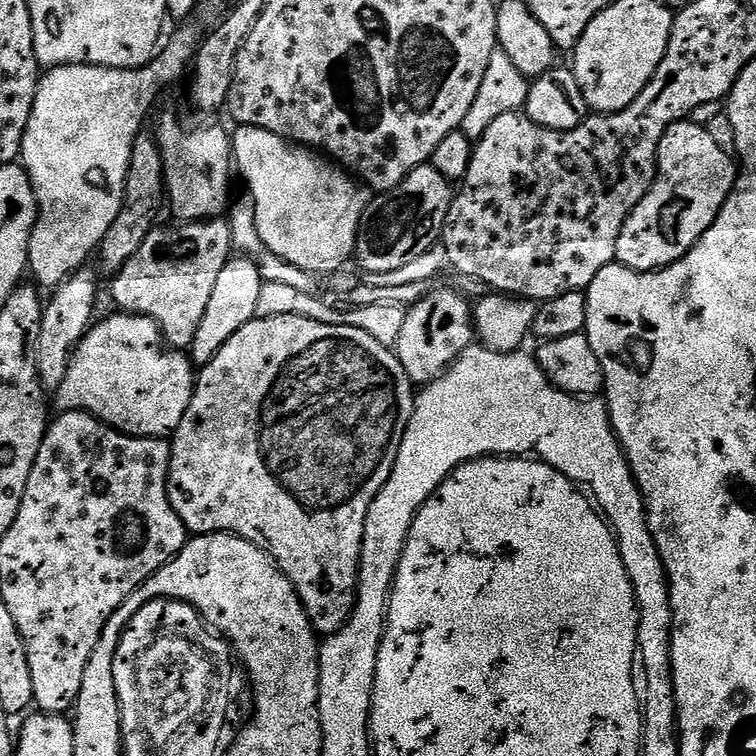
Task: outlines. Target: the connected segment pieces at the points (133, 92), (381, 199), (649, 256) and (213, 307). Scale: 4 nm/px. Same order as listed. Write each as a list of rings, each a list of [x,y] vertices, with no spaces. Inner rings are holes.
[[[184,28],[176,36],[176,52],[157,51],[155,57],[148,61],[143,68],[99,68],[93,64],[67,64],[61,68],[49,68],[40,77],[40,82],[36,86],[36,97],[34,98],[34,106],[30,110],[30,118],[28,125],[24,131],[22,138],[22,146],[18,157],[19,163],[25,172],[28,173],[32,189],[36,195],[38,211],[36,213],[36,225],[32,227],[32,237],[28,243],[28,268],[36,275],[35,283],[41,289],[55,290],[58,285],[63,282],[72,273],[85,267],[89,263],[88,255],[95,253],[99,249],[102,238],[106,234],[106,230],[110,230],[110,226],[114,222],[114,218],[118,218],[118,214],[124,205],[124,183],[126,182],[126,170],[130,166],[130,150],[134,146],[137,136],[141,135],[142,128],[140,123],[144,120],[144,115],[152,108],[152,103],[156,100],[156,95],[163,88],[171,86],[175,80],[185,79],[186,73],[189,71],[190,65],[196,55],[196,51],[200,48],[202,32],[196,28]]]
[[[431,162],[418,165],[399,186],[369,199],[356,235],[355,263],[384,278],[423,261],[423,252],[441,239],[453,199],[453,185]]]
[[[691,119],[679,120],[666,130],[660,143],[660,153],[656,156],[656,171],[651,190],[642,198],[642,202],[638,202],[638,206],[634,206],[622,226],[622,234],[618,234],[615,263],[635,272],[656,272],[681,260],[699,242],[702,234],[710,230],[726,198],[735,188],[738,175],[737,165],[730,153],[722,150],[710,138],[705,125],[693,124]]]
[[[229,259],[228,264],[218,274],[218,283],[214,285],[214,295],[210,297],[210,303],[206,305],[206,314],[202,317],[202,326],[198,326],[198,334],[194,334],[194,342],[190,349],[190,359],[193,365],[203,366],[208,364],[222,350],[222,346],[242,326],[257,319],[258,294],[262,277],[260,268],[252,260]]]

